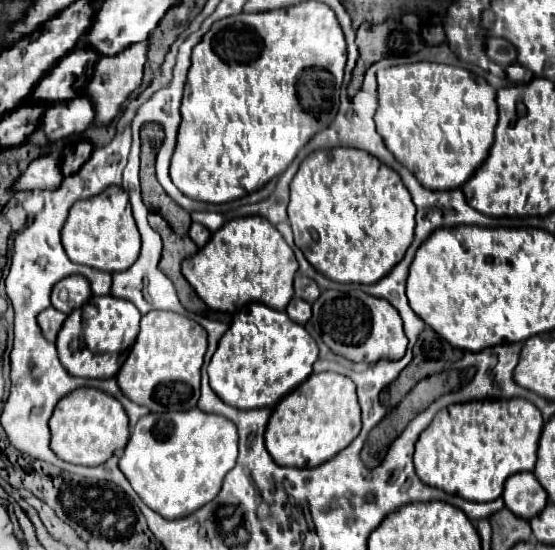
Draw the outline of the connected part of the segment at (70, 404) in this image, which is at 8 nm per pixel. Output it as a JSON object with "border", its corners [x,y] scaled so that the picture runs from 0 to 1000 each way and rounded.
{"border":[[[135,707],[114,722],[88,765],[92,816],[103,831],[135,845],[182,845],[232,802],[232,762],[222,736],[178,707]]]}

